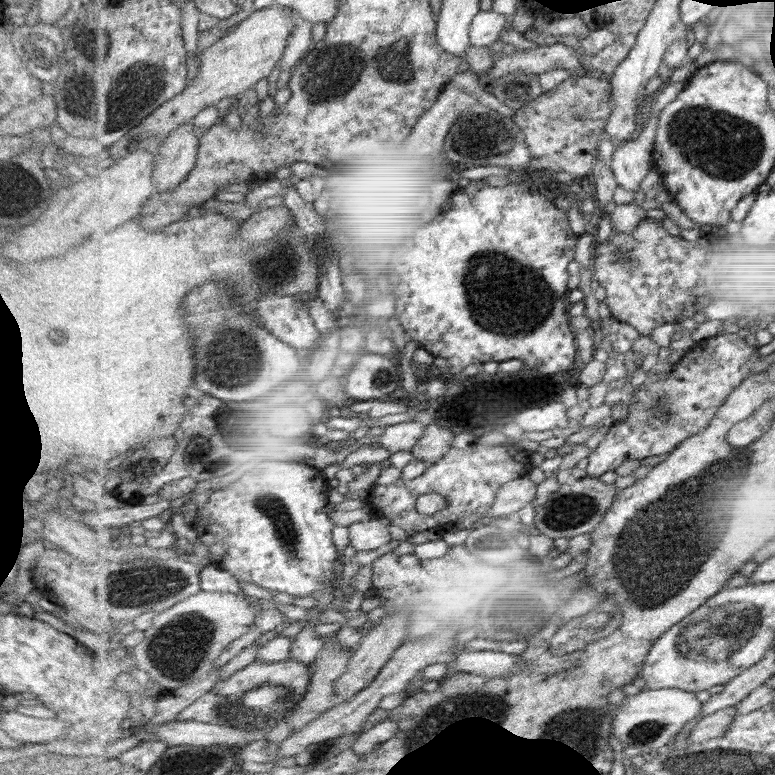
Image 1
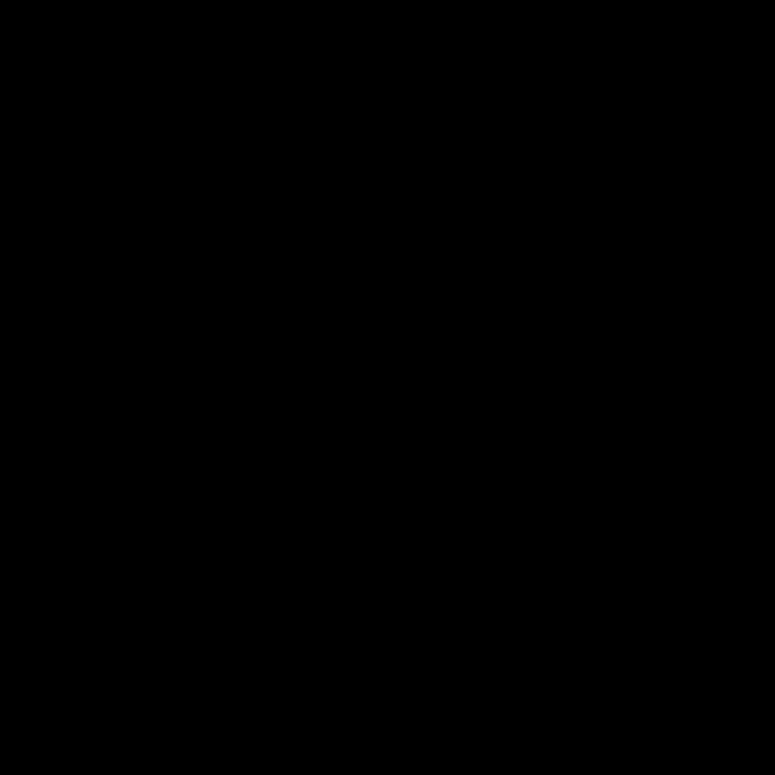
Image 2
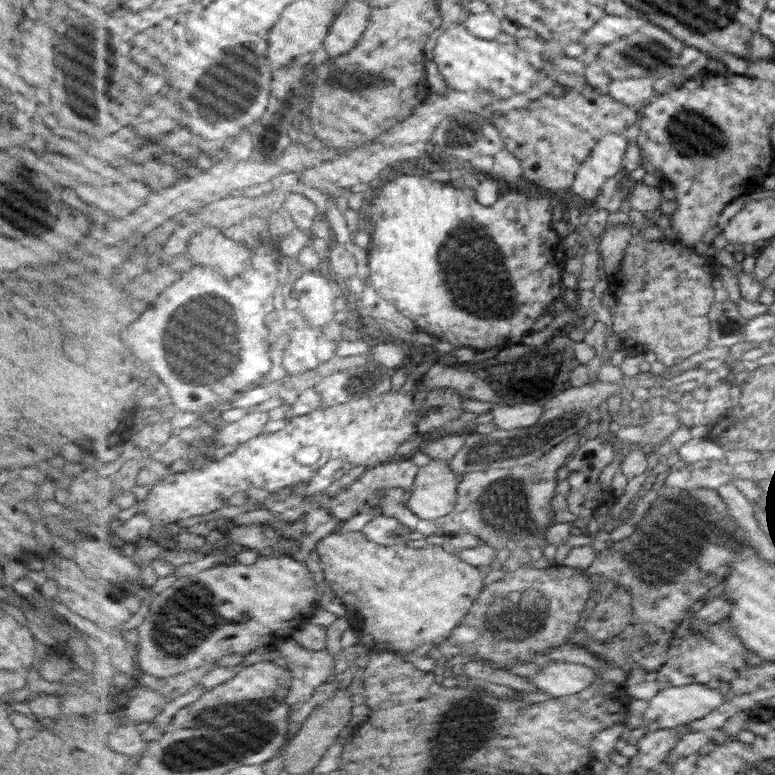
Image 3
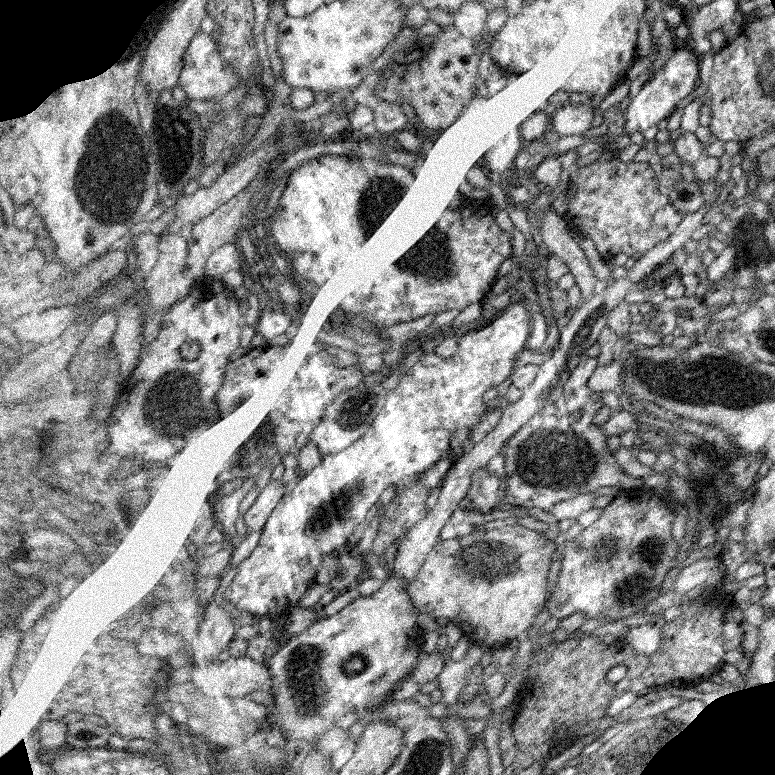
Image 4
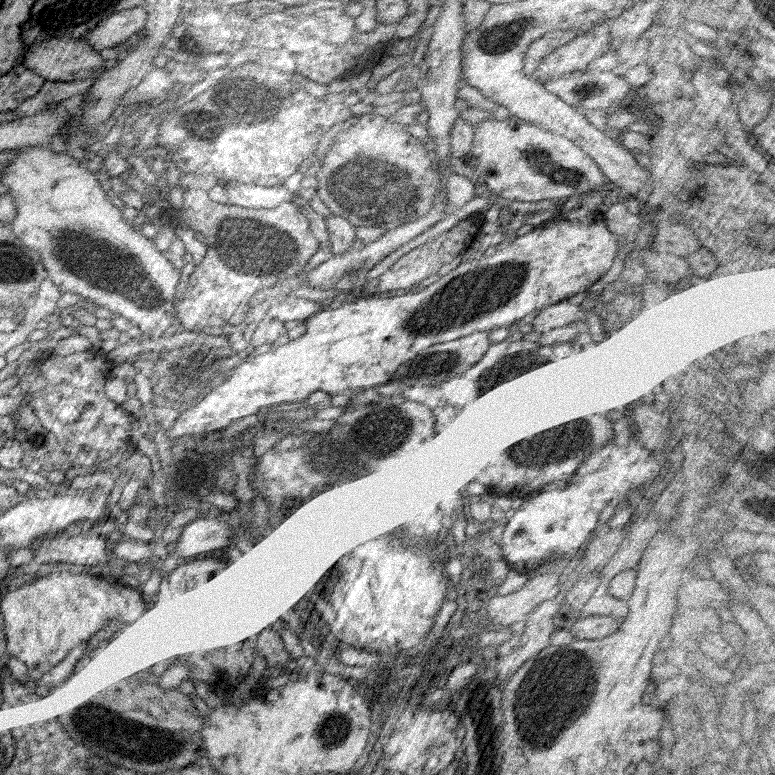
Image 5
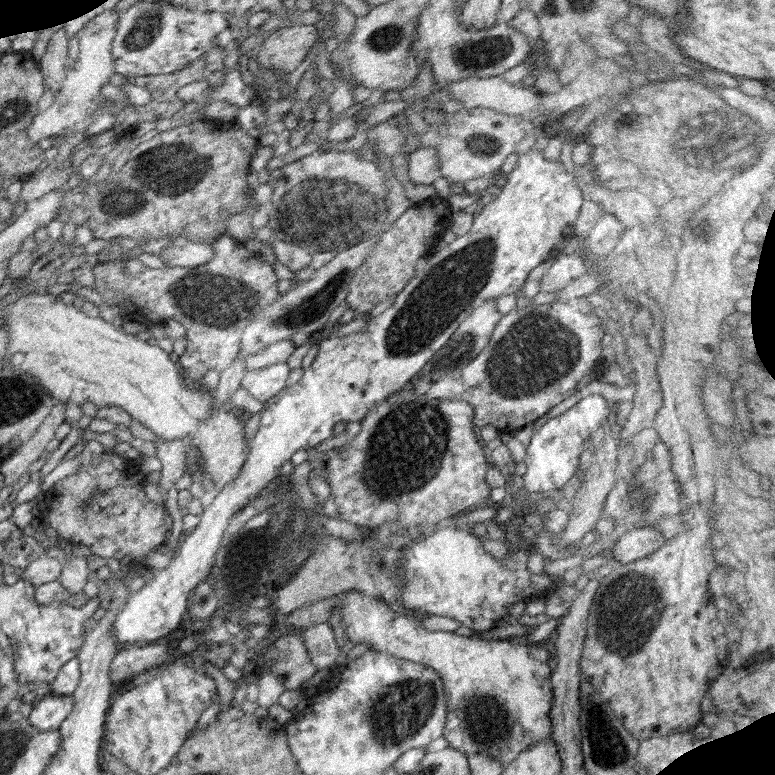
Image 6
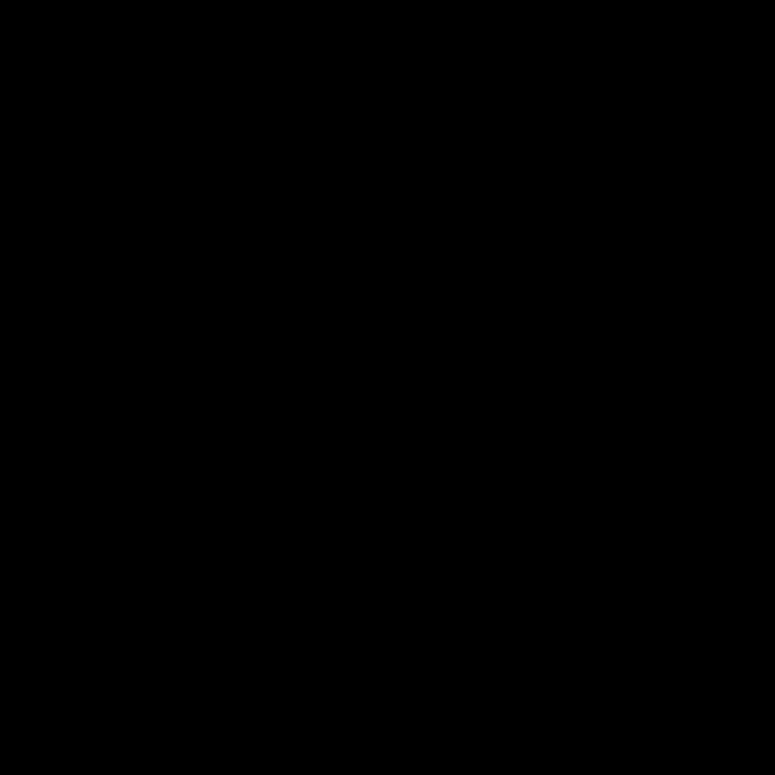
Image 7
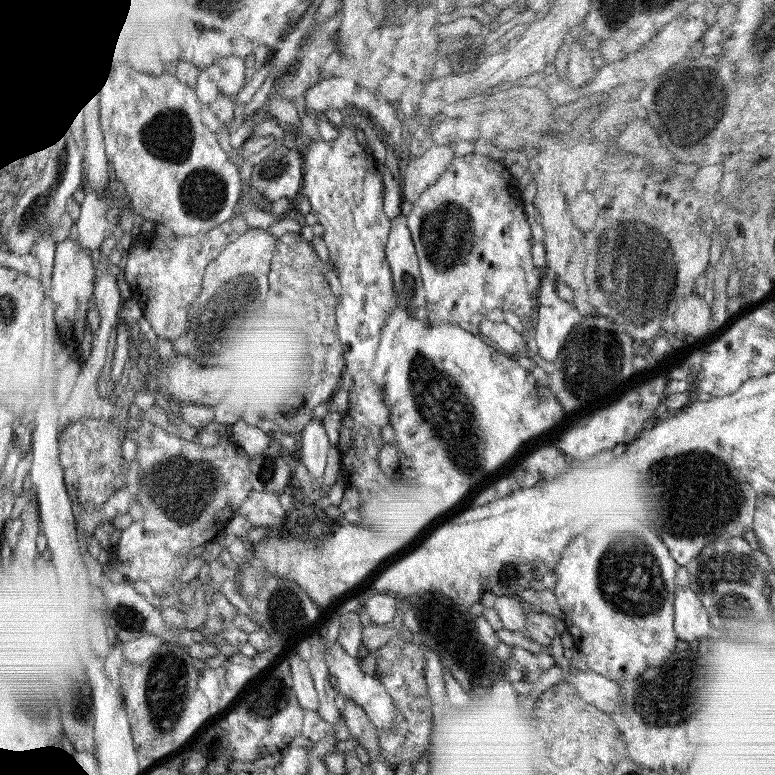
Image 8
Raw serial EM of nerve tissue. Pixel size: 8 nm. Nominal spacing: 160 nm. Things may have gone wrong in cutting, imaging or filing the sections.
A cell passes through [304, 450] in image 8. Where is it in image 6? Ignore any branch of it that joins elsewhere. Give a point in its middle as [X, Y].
[263, 384]

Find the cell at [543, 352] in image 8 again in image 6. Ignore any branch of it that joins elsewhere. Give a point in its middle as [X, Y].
[550, 457]

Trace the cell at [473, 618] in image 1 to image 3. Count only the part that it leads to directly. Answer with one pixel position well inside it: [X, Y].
[409, 596]

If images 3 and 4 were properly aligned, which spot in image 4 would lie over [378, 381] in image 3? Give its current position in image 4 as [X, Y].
[383, 392]

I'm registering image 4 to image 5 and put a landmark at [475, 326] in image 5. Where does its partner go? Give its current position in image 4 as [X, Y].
[324, 473]

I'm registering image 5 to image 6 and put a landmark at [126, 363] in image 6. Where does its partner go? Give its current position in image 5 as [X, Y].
[139, 267]

